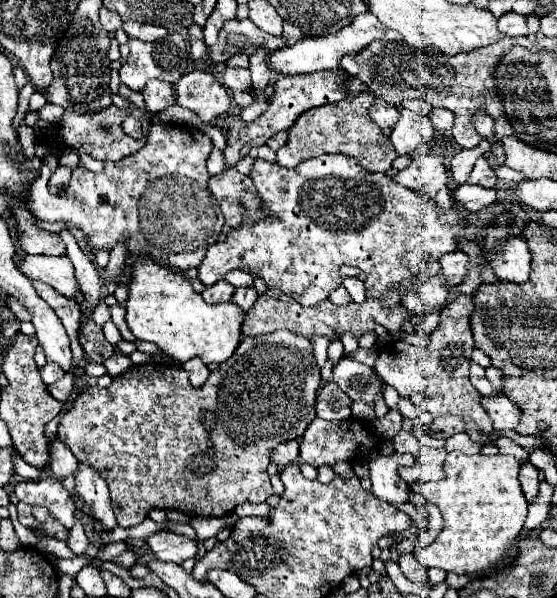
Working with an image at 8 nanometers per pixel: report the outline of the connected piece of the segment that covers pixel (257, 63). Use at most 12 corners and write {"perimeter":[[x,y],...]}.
{"perimeter":[[258,49],[250,57],[254,99],[266,101],[270,85],[270,69],[266,55],[270,51]]}

